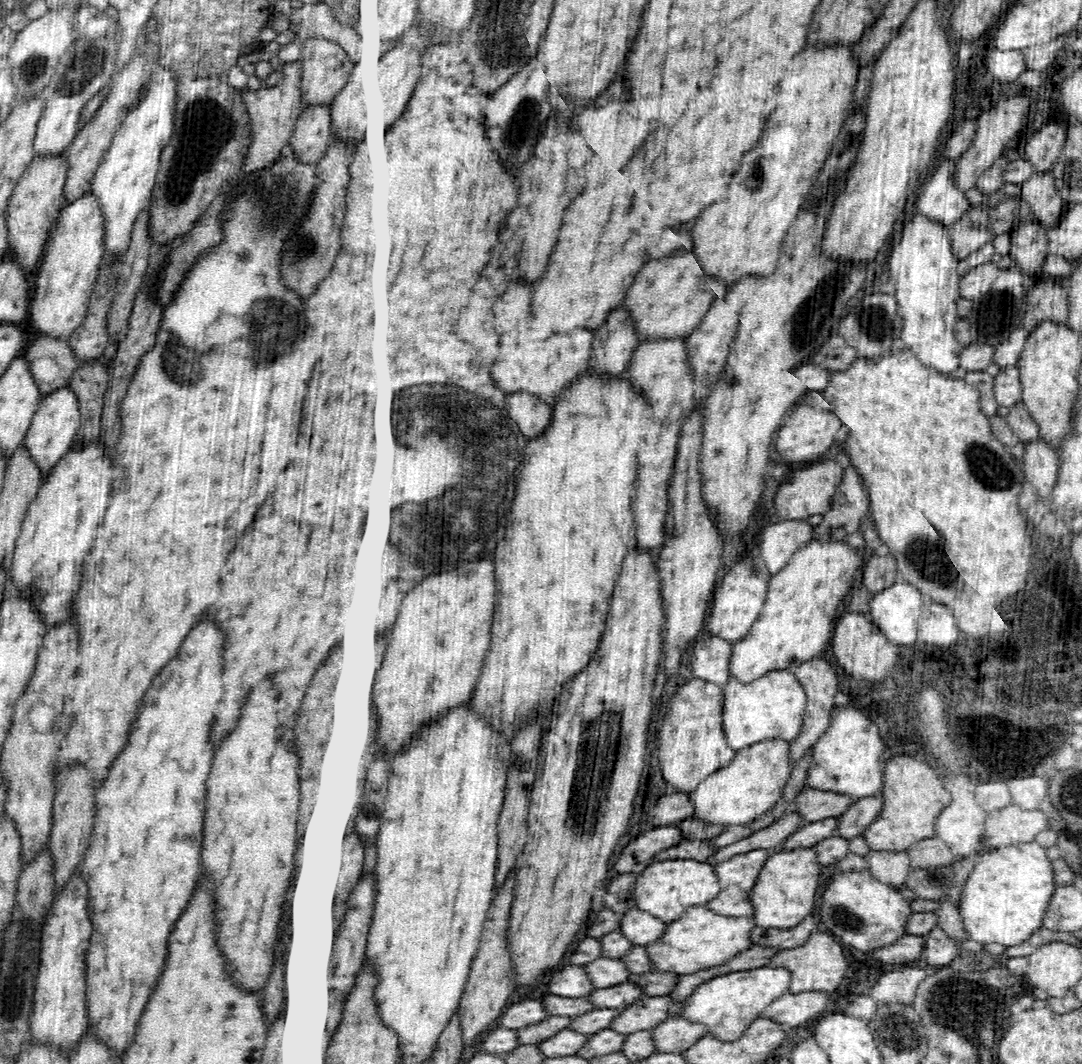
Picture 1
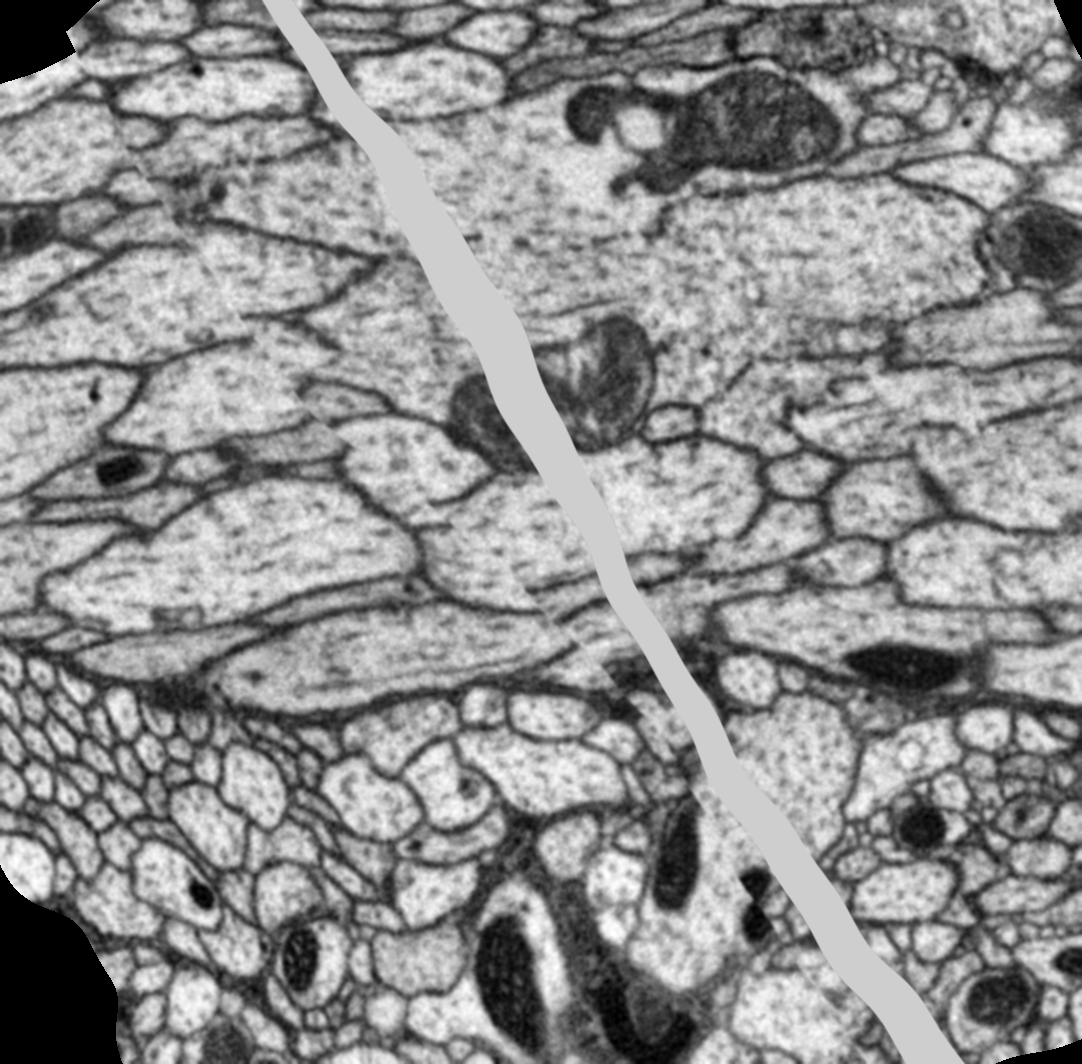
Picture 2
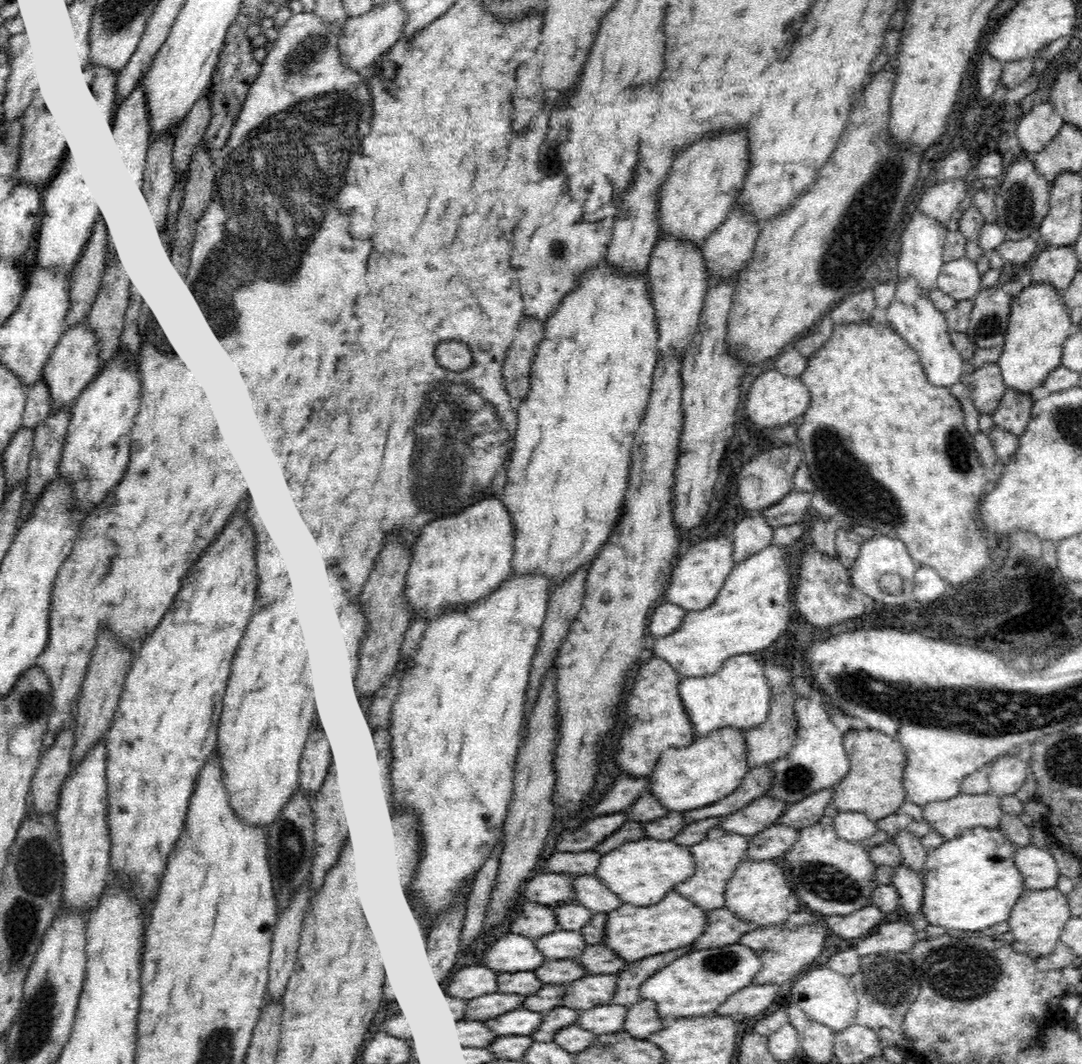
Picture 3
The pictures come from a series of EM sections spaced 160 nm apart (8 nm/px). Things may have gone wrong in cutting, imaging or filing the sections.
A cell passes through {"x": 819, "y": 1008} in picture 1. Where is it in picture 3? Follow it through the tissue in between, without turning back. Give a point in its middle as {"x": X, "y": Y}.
{"x": 755, "y": 999}

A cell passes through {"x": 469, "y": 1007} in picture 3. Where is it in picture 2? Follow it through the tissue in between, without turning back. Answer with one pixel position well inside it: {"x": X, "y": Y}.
{"x": 58, "y": 702}

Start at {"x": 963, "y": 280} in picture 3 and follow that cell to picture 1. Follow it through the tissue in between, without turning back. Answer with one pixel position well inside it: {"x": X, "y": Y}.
{"x": 974, "y": 285}

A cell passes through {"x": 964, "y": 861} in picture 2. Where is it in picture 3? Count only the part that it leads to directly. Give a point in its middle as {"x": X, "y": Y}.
{"x": 1057, "y": 264}

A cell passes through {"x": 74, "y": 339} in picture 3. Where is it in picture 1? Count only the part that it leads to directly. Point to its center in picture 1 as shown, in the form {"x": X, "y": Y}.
{"x": 53, "y": 431}

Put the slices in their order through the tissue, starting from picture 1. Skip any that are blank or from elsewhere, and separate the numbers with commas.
1, 2, 3

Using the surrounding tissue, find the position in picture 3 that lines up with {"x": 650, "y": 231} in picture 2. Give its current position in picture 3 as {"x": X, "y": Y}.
{"x": 341, "y": 326}

